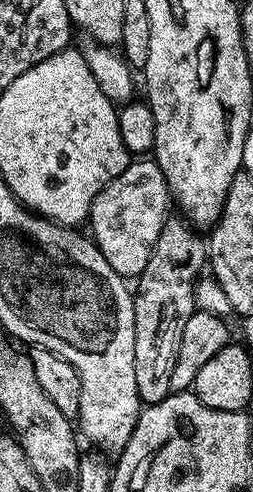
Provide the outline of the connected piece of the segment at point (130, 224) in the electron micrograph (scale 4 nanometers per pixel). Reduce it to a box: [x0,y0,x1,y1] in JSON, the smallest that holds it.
[89,159,169,279]

